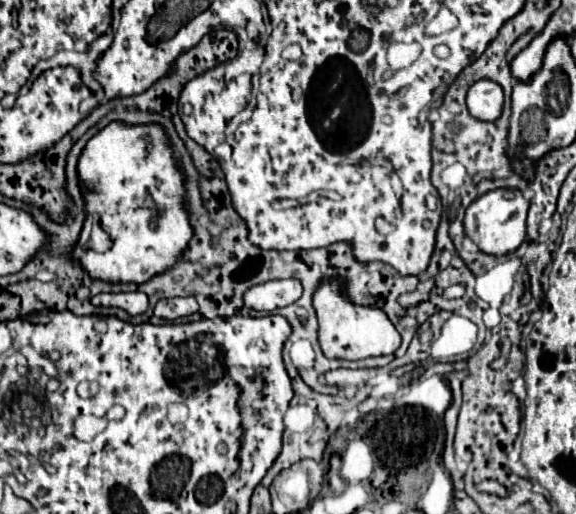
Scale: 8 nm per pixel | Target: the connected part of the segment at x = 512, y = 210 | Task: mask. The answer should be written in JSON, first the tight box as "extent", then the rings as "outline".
{"extent":[463,190,529,256],"outline":[[[491,190],[477,198],[465,212],[463,228],[465,236],[471,238],[477,248],[491,256],[505,256],[515,252],[525,240],[525,218],[527,218],[529,202],[523,198],[519,190]]]}

